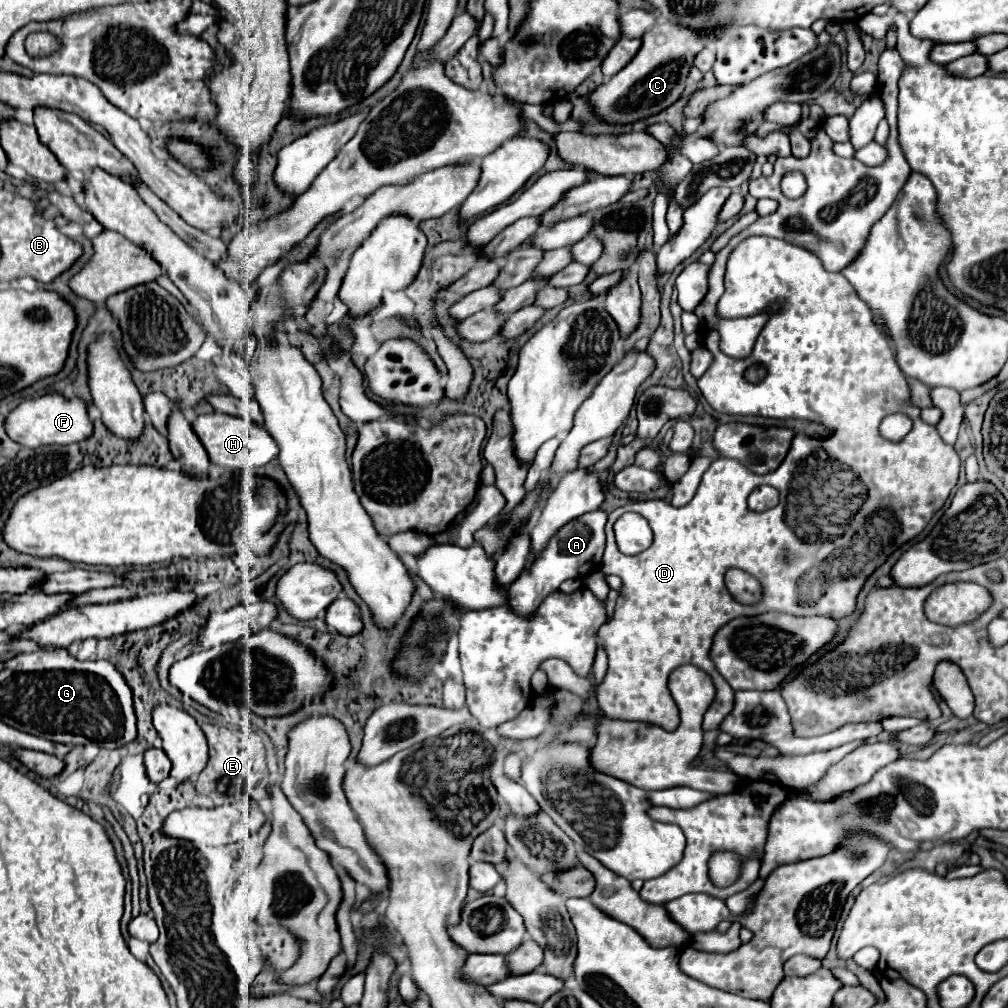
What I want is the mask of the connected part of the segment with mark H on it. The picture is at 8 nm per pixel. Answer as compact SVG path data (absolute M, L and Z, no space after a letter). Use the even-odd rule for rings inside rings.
M212 413L212 415L196 415L192 419L192 429L202 441L208 457L212 463L230 467L234 471L246 469L246 467L262 467L268 461L276 459L278 455L278 445L270 437L270 433L262 425L252 425L248 421L242 421L240 417L230 417L224 413Z

